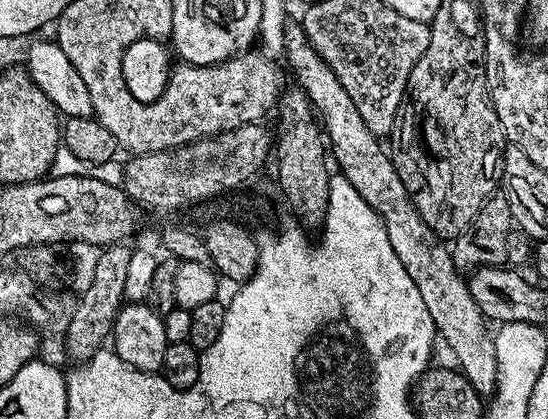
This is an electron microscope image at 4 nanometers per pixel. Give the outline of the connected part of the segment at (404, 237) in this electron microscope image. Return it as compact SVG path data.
M301 24L287 25L284 58L290 61L298 77L295 78L297 85L310 97L311 107L324 127L329 153L342 169L339 170L341 177L346 178L348 184L364 196L368 208L380 216L388 232L388 244L392 244L392 252L396 252L400 264L404 264L404 272L412 276L412 284L416 284L424 299L424 308L428 308L428 316L432 316L437 337L441 341L443 338L447 348L454 353L457 369L461 370L468 384L472 384L480 395L492 395L496 388L494 334L476 300L472 300L467 279L454 263L451 247L424 224L420 212L416 212L416 204L412 204L408 196L408 188L404 188L404 180L400 180L400 172L396 172L393 157L382 151L379 135L373 134L364 124L356 104L352 104L352 96L348 96L336 72L332 72L330 65L310 43Z

